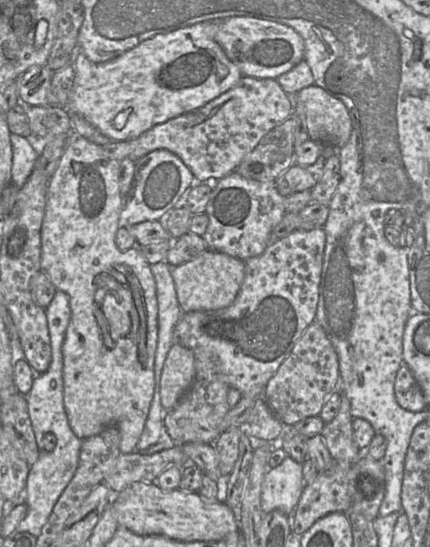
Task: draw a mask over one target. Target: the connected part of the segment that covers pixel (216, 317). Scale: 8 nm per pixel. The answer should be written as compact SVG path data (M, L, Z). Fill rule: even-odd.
M320 227L309 231L296 229L287 236L270 242L262 254L244 261L244 280L233 303L218 310L183 313L175 326L175 343L192 351L203 348L211 353L226 382L239 390L242 397L263 397L268 381L306 328L315 320L325 241L325 231Z

